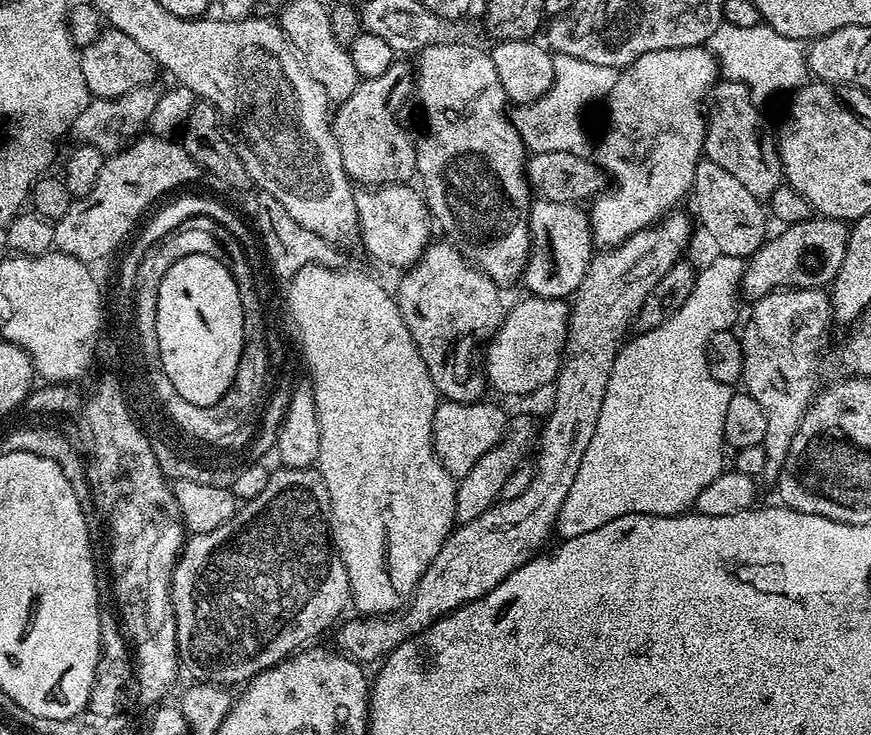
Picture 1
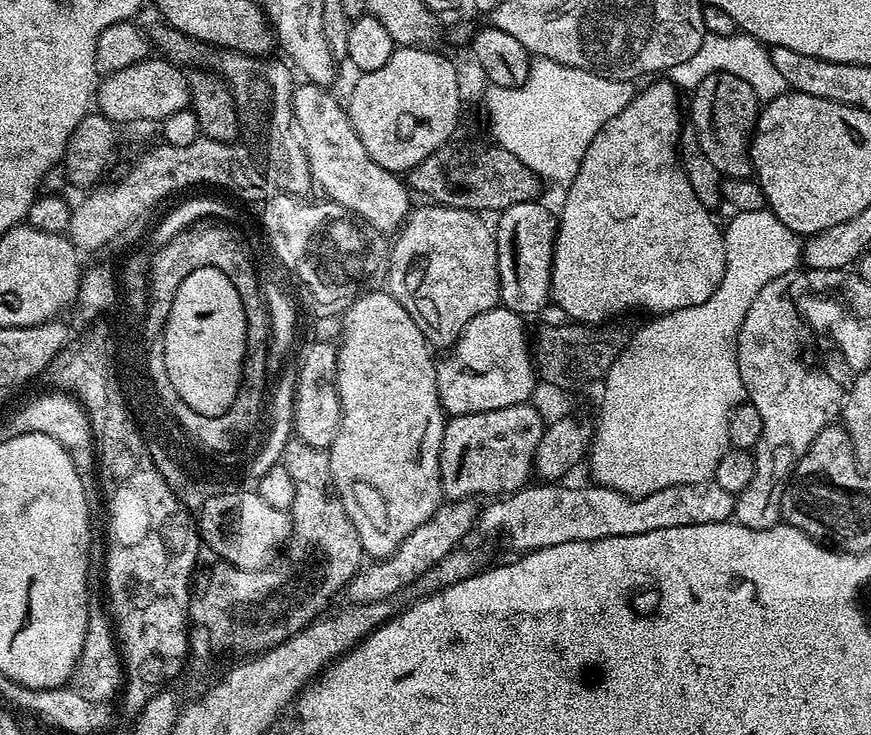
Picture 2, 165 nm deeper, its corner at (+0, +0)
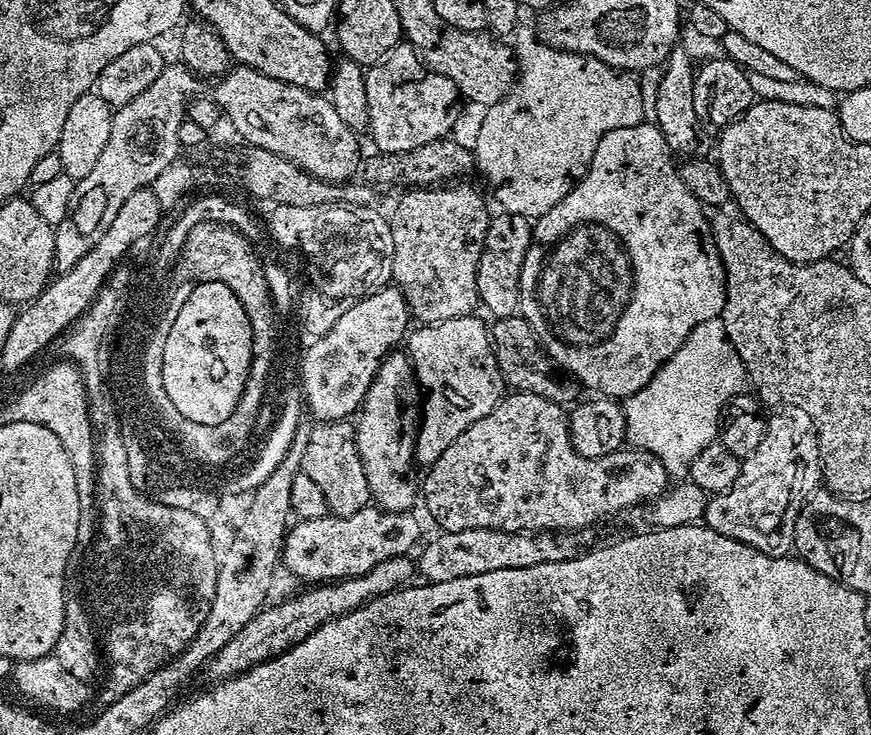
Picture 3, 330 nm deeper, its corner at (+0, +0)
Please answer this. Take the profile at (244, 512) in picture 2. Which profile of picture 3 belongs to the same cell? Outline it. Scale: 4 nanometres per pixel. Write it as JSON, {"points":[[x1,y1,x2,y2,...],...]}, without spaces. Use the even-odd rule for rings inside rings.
{"points":[[367,506,358,510,356,514,352,514,349,517,338,517,329,514,322,518,314,518,313,520,296,520,295,523,289,527,284,537,284,547,282,549,283,567,288,567,298,579,305,580,305,585,308,586,319,586,325,582,344,580,347,576,361,576,362,574,366,574,366,570,374,570,374,566,378,566,378,562,386,562,386,558,406,556,413,551,411,548,415,546,416,539,420,536,420,524,414,517,415,515,413,515,412,512,385,512,379,507]]}

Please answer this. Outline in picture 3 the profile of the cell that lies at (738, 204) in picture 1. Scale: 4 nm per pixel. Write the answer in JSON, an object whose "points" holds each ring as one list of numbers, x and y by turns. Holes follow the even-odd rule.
{"points":[[682,48,672,51,662,66,662,78,656,82,655,110,652,118,656,120,665,144,673,155,680,158,705,157,712,150,709,133,700,120,694,106,693,78,695,65]]}

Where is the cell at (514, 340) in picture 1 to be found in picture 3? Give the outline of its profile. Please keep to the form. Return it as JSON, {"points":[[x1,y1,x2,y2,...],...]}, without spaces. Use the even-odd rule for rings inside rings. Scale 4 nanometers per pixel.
{"points":[[473,314,470,316,463,316,462,318,450,318,441,324,426,324,417,327,417,332,413,331,407,337,406,355,412,361,412,370,416,374,417,381,422,389,422,419,418,424,418,431,416,433,416,459,417,465,430,466,438,458,442,458,442,450,446,450,446,446,450,446,450,442,454,442,454,438,458,438,458,434,462,434,462,430,466,430,470,426,474,426,474,422,478,422,478,418,486,418,486,414,490,414,490,410,494,410,494,406,502,399,506,392,506,385,502,374,498,370,498,362,496,355,492,353,492,337,490,335,490,328,487,323,483,324,479,320,479,315]]}

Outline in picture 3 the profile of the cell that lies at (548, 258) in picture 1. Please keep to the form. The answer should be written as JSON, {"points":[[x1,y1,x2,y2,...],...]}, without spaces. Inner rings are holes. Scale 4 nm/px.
{"points":[[501,211,500,216,493,215,491,224,486,230,484,239,484,249,482,258,478,262,478,294,480,295,480,304,488,307,493,317,511,316,517,311,519,298,519,278,522,270,522,262,526,258,526,250,530,250,532,245,533,221,526,216,515,216,509,212]]}

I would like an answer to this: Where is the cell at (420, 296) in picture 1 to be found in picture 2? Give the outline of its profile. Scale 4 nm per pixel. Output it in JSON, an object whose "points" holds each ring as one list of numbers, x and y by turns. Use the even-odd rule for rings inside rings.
{"points":[[429,205,413,209,399,229,397,240,391,241,386,288,414,318,429,345,448,350,470,321,500,304,496,238,479,213]]}

